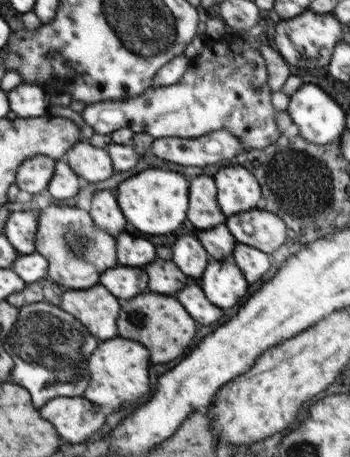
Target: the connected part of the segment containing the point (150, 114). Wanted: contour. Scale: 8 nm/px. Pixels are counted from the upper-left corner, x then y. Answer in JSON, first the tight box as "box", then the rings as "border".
{"box":[80,33,282,149],"border":[[[226,33],[217,40],[206,38],[200,57],[190,59],[186,73],[178,83],[164,87],[153,85],[132,99],[93,103],[80,115],[96,134],[108,136],[116,129],[129,127],[134,134],[147,134],[154,139],[194,139],[219,129],[227,129],[246,149],[262,149],[273,144],[282,135],[274,121],[276,111],[272,104],[272,89],[268,85],[268,68],[263,55],[241,36]]]}

